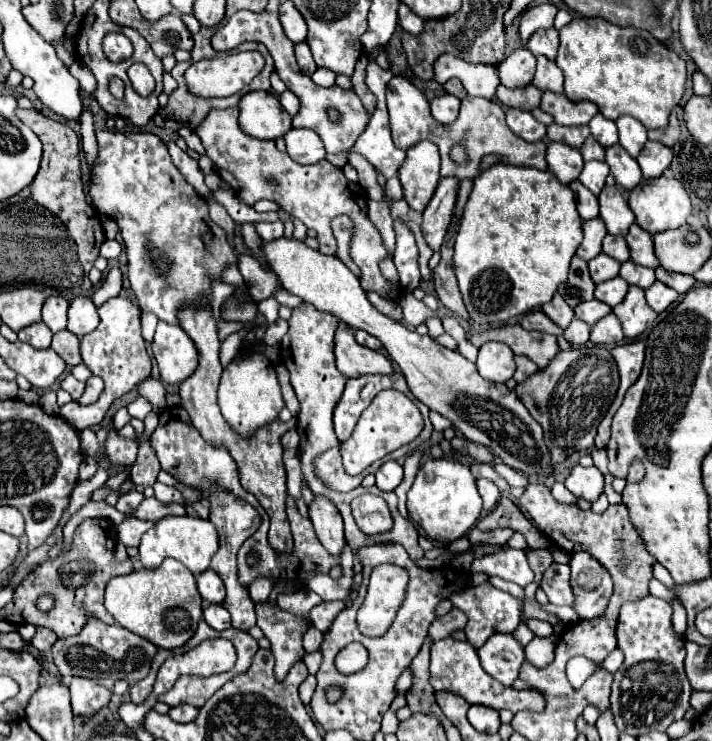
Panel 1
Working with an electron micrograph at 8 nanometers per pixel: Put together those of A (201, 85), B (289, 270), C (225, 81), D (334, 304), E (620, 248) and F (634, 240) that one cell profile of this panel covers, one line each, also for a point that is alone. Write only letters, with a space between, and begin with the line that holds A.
A C
B D
E
F

